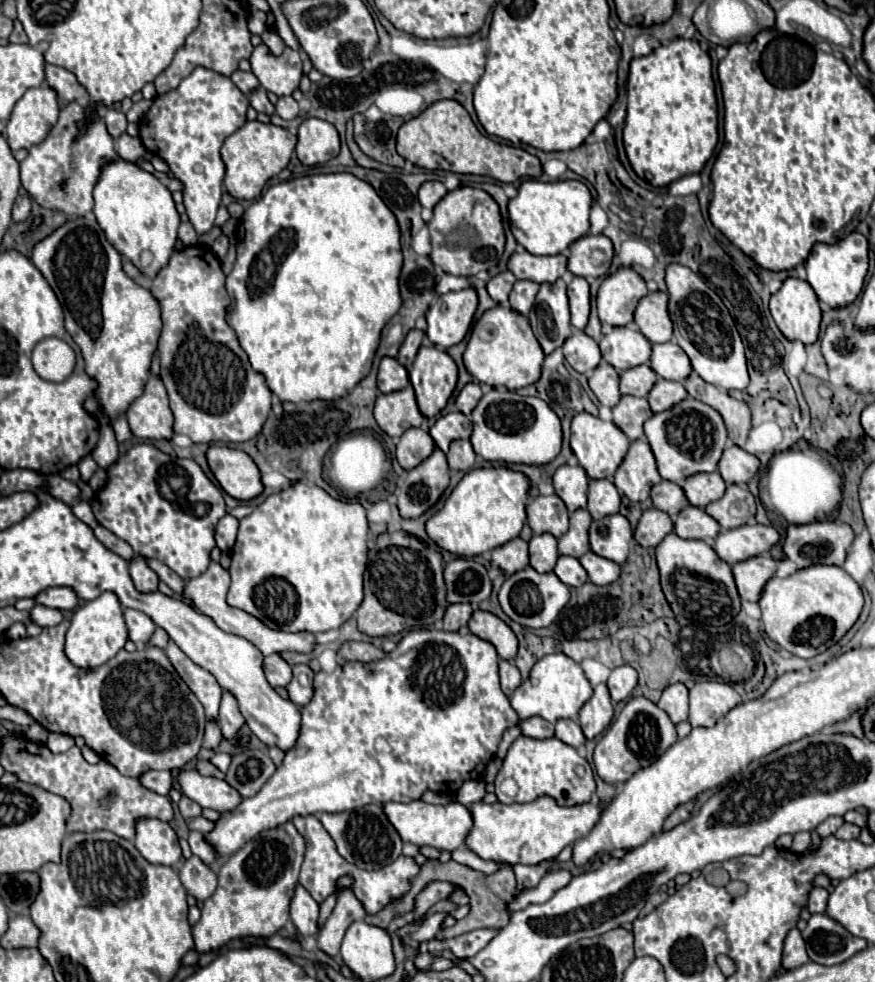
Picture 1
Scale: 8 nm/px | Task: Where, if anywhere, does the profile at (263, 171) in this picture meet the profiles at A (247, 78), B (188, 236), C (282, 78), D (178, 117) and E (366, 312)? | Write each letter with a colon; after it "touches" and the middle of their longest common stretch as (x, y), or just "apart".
A: apart
B: apart
C: apart
D: touches (220, 153)
E: touches (263, 190)

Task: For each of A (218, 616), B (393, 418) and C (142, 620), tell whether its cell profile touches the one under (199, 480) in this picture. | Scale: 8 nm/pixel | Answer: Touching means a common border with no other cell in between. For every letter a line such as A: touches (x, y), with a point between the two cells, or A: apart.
A: touches (199, 574)
B: apart
C: apart

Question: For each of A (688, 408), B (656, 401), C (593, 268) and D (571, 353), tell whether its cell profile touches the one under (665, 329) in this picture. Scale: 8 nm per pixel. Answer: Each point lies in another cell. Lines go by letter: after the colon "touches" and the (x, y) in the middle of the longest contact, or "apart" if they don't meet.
A: apart
B: apart
C: apart
D: apart

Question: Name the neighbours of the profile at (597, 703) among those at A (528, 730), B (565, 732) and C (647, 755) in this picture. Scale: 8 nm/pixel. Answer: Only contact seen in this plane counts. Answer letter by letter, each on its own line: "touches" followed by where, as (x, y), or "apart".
A: apart
B: touches (581, 729)
C: touches (609, 724)

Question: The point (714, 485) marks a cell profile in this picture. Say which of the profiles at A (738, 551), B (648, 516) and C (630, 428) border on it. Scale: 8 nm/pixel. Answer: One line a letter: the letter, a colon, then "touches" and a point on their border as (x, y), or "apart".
A: apart
B: apart
C: apart

